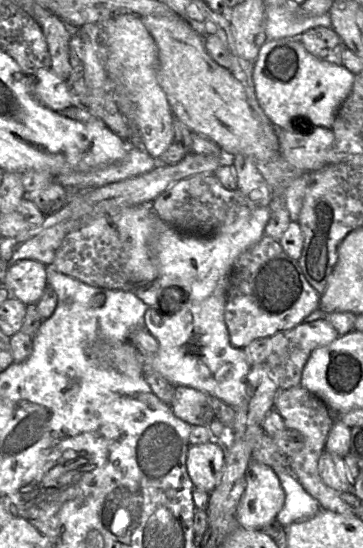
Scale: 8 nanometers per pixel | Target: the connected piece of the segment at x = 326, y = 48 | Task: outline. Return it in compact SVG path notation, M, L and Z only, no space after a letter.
M318 27L303 33L299 40L304 48L317 59L342 65L346 45L332 27Z

